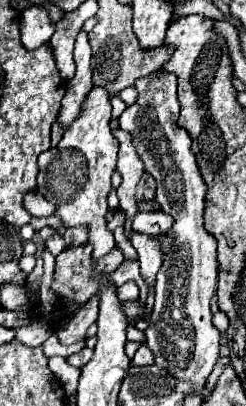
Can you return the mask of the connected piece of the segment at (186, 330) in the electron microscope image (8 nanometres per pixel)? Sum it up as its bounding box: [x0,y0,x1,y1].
[120,73,220,389]

